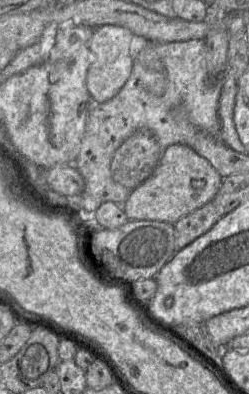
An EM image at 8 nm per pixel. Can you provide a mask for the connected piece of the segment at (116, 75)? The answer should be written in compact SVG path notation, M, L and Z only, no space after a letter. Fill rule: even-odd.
M102 25L94 28L90 40L91 64L88 68L86 84L93 103L104 103L112 99L129 79L133 67L135 35L117 25Z

